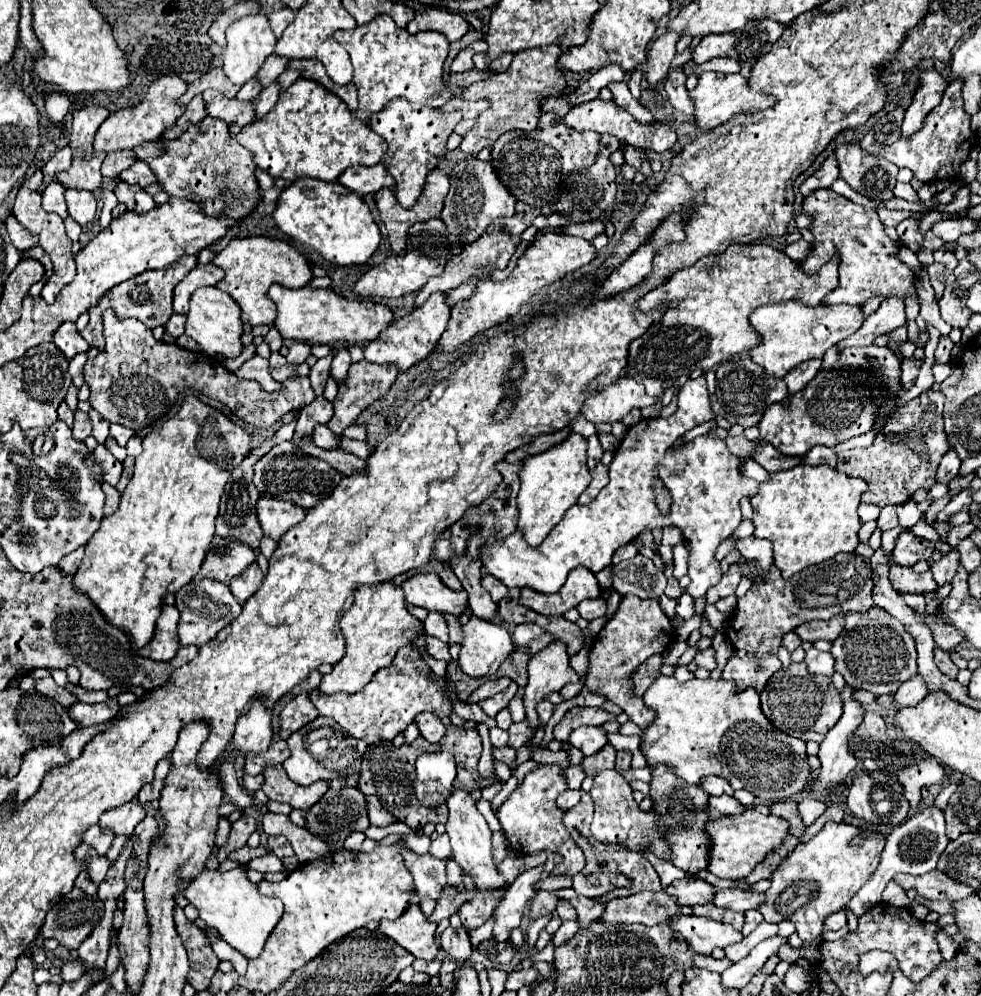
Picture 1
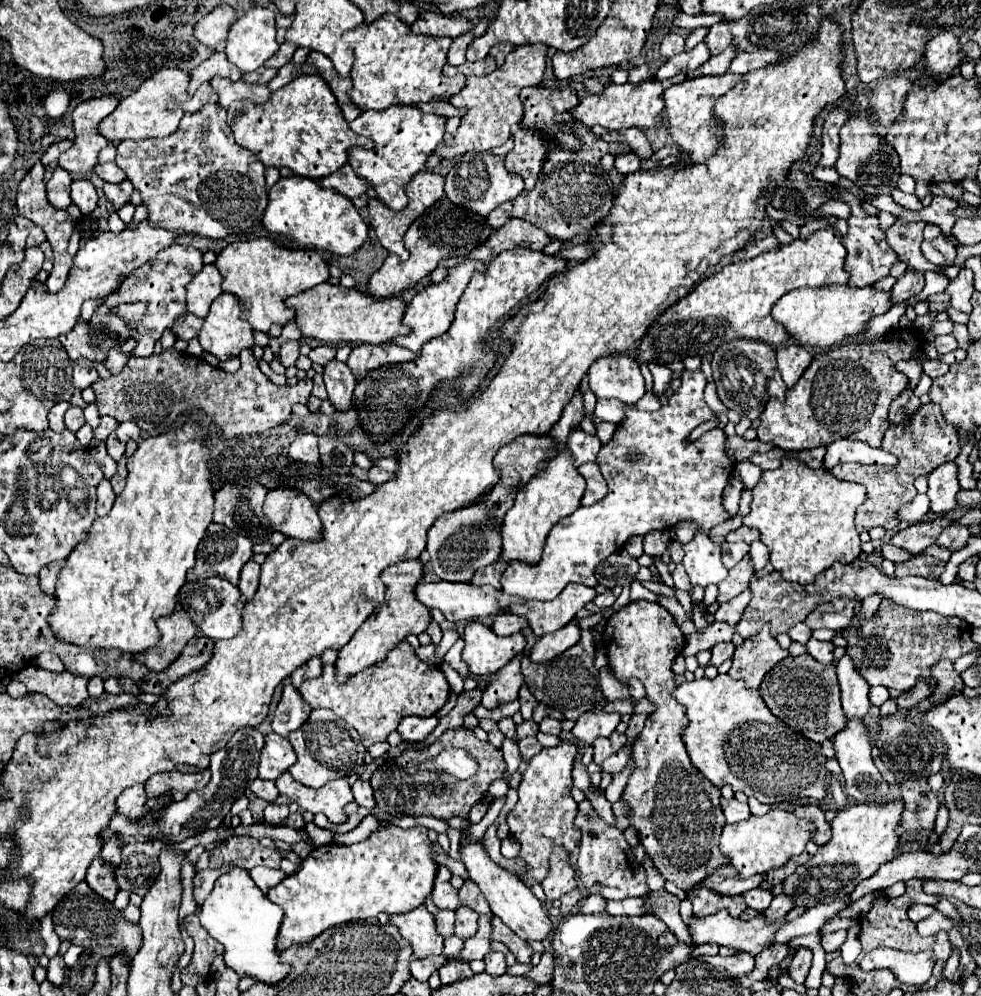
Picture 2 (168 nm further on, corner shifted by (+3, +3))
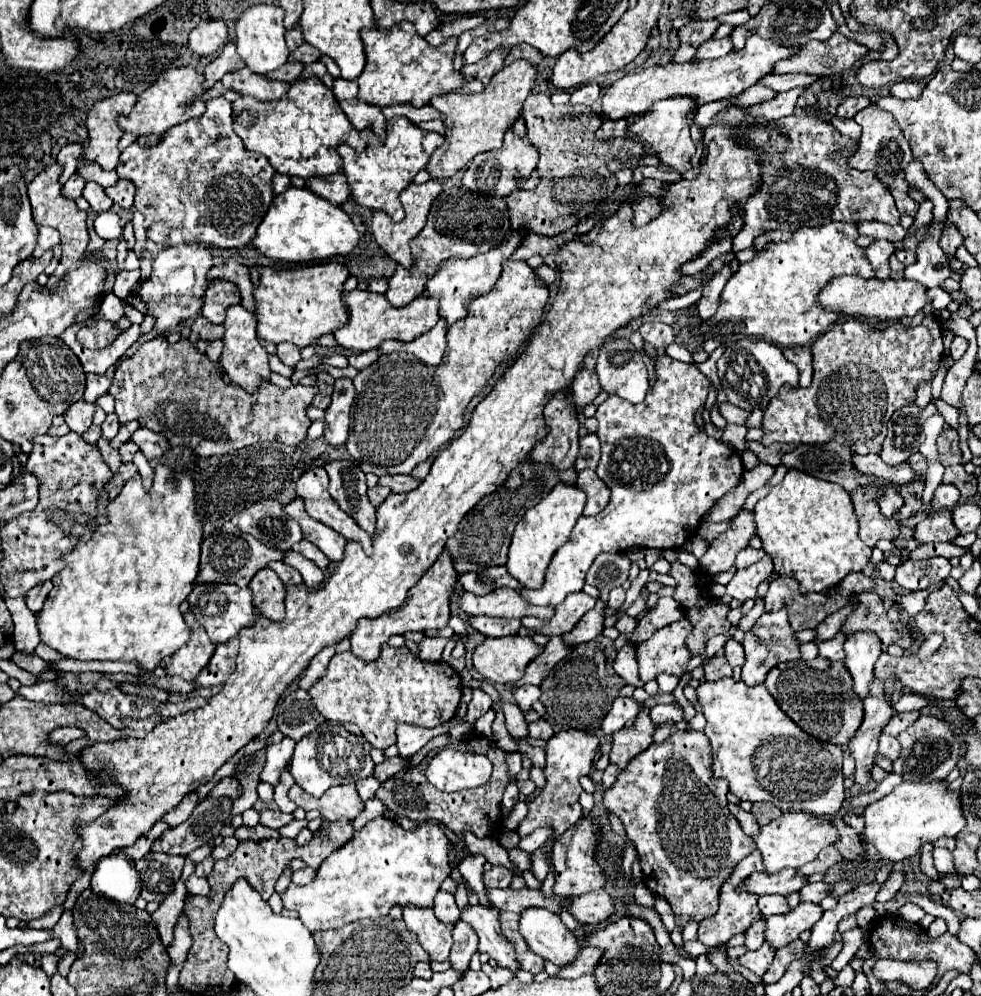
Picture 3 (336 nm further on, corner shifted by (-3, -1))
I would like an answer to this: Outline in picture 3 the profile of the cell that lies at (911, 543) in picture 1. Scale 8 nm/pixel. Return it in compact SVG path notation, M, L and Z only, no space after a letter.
M936 511L926 517L926 521L918 523L914 529L914 539L920 543L930 541L952 541L958 535L958 529L952 523L952 511Z

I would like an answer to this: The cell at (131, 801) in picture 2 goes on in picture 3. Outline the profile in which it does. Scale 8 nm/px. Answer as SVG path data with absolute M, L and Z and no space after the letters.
M190 793L190 795L186 795L186 799L182 799L182 803L178 805L178 807L174 807L170 813L166 813L164 817L162 817L162 821L166 821L170 827L174 827L174 825L178 825L178 823L184 823L188 817L190 817L190 813L194 811L194 807L198 805L198 795L196 793Z

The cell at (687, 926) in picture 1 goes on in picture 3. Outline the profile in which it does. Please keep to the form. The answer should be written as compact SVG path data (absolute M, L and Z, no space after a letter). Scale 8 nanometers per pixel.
M800 903L788 915L772 915L766 919L766 941L780 949L798 939L798 935L806 929L812 929L814 923L822 917L822 907L816 903Z

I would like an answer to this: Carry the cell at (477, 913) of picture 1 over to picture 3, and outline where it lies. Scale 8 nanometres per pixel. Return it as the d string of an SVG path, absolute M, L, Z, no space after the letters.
M458 921L452 933L454 933L454 947L450 951L448 961L450 961L452 969L456 969L460 975L464 975L468 969L470 957L478 951L478 935L464 921Z

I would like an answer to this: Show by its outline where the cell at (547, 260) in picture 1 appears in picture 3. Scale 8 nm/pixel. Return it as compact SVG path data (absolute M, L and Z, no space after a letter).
M508 259L502 263L502 273L492 291L470 299L466 307L466 317L448 327L448 347L444 351L442 363L438 367L430 367L420 363L416 357L406 353L390 353L380 355L380 359L368 367L364 367L354 377L356 397L354 407L350 407L350 437L346 441L346 449L358 467L364 473L382 475L398 475L412 473L412 469L426 461L438 447L446 445L458 429L462 429L464 409L472 401L474 395L480 393L484 385L494 377L494 373L504 371L516 357L520 343L528 339L536 323L544 313L544 305L548 301L548 287L538 283L538 277L524 261Z

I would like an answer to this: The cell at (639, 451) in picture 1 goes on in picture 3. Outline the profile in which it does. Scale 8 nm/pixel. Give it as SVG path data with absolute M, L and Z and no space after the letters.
M656 355L654 377L656 381L642 403L634 405L616 395L610 395L602 405L598 405L594 417L598 419L596 435L602 443L602 459L596 467L596 473L598 477L602 477L604 483L608 483L612 491L610 503L602 513L594 517L582 515L578 519L576 527L572 529L572 539L564 547L560 547L552 557L544 585L540 589L520 587L520 593L526 601L534 605L556 607L566 599L568 593L582 591L586 571L602 551L624 553L626 549L632 547L658 549L658 551L678 549L686 541L686 531L698 527L698 523L710 511L710 507L740 483L744 469L740 455L734 449L728 449L728 445L724 445L722 441L702 433L694 421L696 409L704 405L708 395L706 375L702 375L694 363L682 363L668 355Z

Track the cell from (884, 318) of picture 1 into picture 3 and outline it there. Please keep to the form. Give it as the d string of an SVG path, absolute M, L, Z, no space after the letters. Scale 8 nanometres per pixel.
M944 221L926 227L926 237L916 247L916 261L904 269L904 277L922 283L924 287L940 287L950 277L944 251L938 247L938 239L944 229Z

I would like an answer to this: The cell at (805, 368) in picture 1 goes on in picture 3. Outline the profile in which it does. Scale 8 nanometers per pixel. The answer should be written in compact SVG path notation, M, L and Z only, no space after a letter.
M808 345L802 347L782 347L784 357L794 363L800 371L800 387L808 387L812 379L812 353Z

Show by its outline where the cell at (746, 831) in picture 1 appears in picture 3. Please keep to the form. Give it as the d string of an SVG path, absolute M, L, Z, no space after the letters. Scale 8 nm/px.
M782 813L778 819L770 821L768 825L762 827L760 835L754 837L762 857L764 857L764 867L768 873L778 873L782 869L798 869L810 861L814 861L820 853L820 849L824 849L826 845L834 845L840 839L838 829L822 819L822 817L814 817L810 813Z

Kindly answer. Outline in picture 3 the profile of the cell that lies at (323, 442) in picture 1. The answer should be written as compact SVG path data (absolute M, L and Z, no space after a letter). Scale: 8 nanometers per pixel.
M334 461L326 465L330 477L330 495L366 533L376 531L376 507L366 495L366 477L354 461Z

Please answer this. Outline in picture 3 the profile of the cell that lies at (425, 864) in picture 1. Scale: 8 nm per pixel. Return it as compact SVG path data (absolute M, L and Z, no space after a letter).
M470 905L466 911L462 911L462 921L472 925L472 929L480 939L480 951L488 953L498 963L498 967L510 969L514 973L520 969L520 963L516 961L514 945L502 935L500 911L490 911L490 909L482 909L480 905L476 907Z

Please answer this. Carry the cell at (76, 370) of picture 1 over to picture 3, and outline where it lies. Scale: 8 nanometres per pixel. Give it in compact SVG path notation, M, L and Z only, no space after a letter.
M114 367L108 369L102 375L96 373L88 373L86 375L86 391L84 391L84 401L86 403L94 403L98 397L102 397L104 393L108 393L110 385L112 385L112 377L114 377Z

